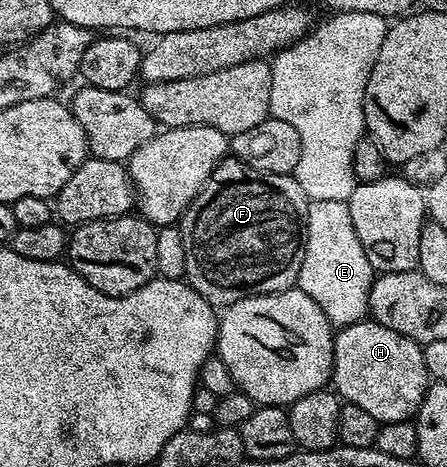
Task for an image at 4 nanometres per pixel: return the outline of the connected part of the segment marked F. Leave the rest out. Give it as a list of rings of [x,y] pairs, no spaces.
[[[226,158],[178,221],[186,246],[187,283],[213,306],[297,287],[309,203],[295,175],[270,174]]]

